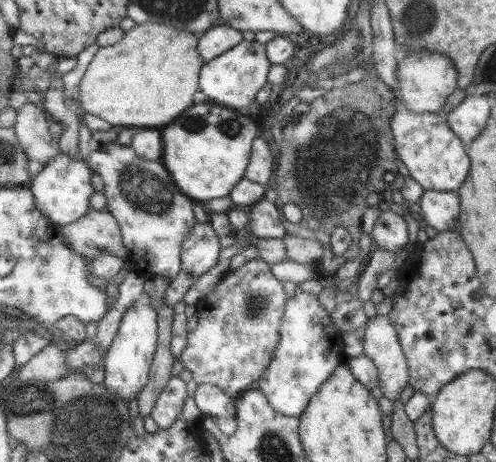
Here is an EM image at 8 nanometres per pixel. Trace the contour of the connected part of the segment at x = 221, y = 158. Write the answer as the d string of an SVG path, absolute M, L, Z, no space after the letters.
M211 101L193 104L161 131L161 162L183 194L205 204L216 197L227 197L235 184L245 178L252 143L258 136L257 125L245 111Z

